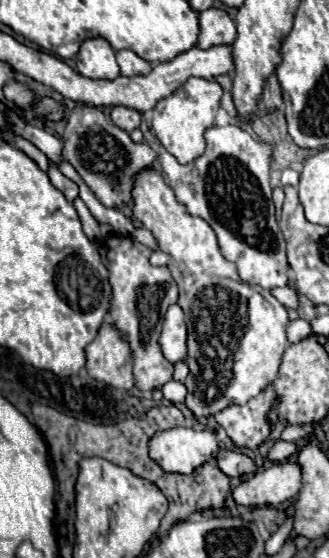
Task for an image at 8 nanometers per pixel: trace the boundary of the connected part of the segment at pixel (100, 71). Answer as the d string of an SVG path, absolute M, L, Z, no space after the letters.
M92 37L82 41L76 55L76 69L90 79L116 79L120 75L114 51L104 37Z

